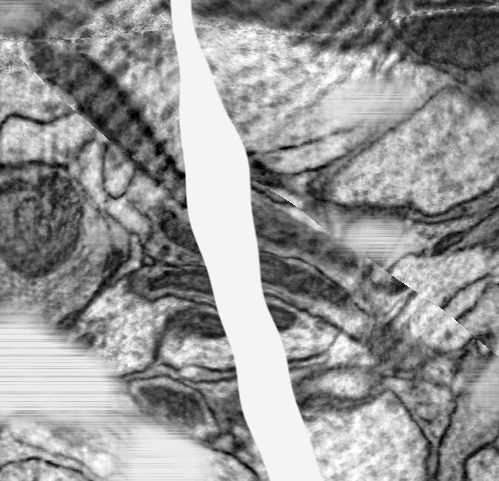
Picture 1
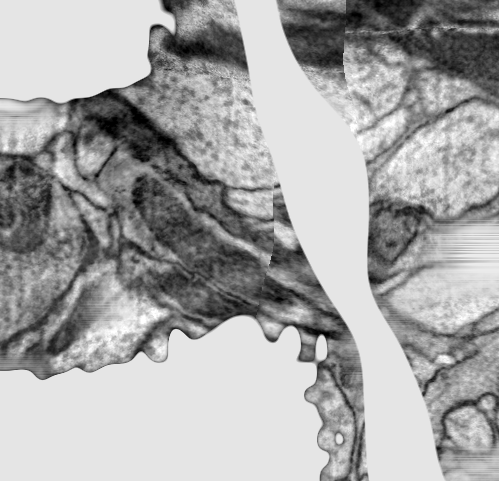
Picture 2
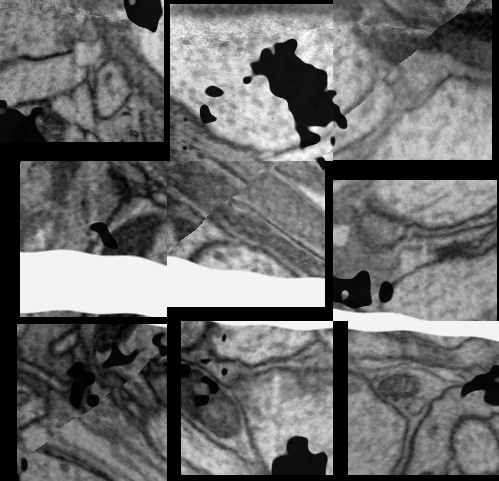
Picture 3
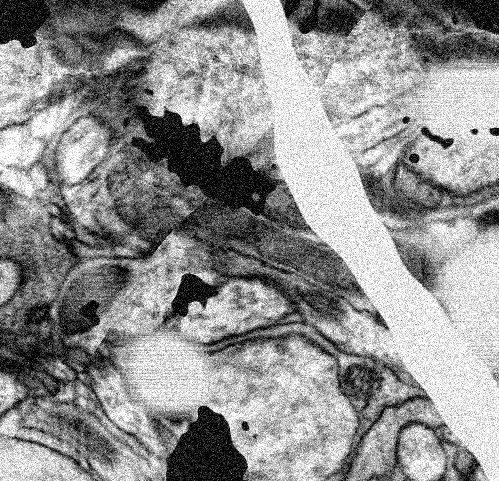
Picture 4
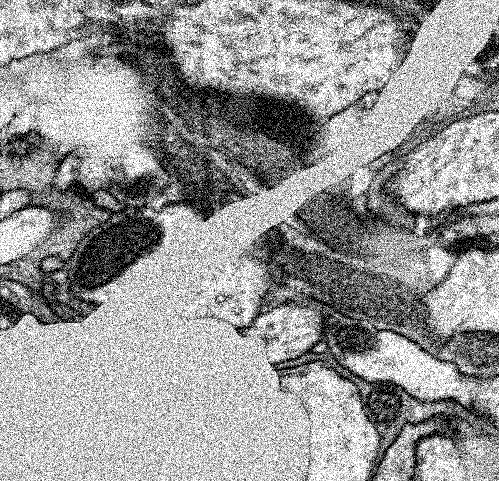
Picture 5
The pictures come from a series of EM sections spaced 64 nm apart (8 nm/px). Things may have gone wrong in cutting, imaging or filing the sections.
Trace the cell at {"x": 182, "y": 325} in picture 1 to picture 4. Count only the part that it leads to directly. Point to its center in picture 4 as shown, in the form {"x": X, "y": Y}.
{"x": 241, "y": 304}

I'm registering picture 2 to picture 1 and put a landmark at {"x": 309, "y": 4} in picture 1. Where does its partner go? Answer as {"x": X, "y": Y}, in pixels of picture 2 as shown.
{"x": 299, "y": 41}

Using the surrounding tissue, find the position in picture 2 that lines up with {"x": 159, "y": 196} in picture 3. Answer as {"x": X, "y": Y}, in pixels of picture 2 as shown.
{"x": 123, "y": 244}

